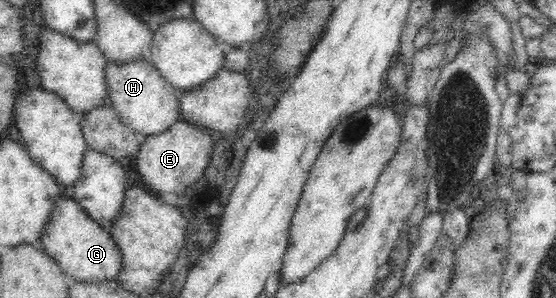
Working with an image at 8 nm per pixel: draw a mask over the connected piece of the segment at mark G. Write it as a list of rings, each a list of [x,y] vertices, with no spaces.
[[[60,199],[51,213],[39,246],[63,269],[73,282],[113,282],[123,268],[123,258],[110,232],[96,223],[75,199]]]

